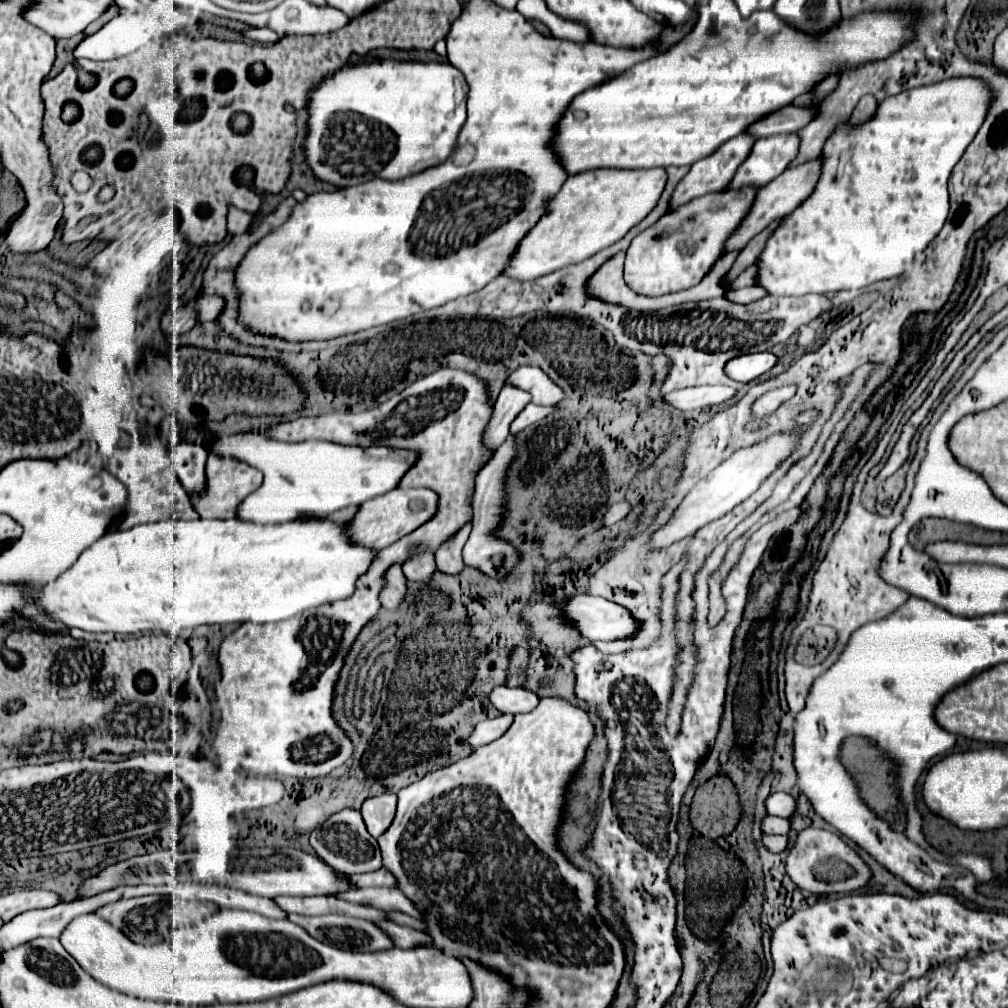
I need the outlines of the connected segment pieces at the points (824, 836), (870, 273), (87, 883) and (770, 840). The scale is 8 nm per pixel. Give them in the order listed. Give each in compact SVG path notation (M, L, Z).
M805 828L797 834L795 844L789 848L789 854L785 860L785 870L799 888L813 892L813 894L857 892L871 878L869 868L861 862L859 854L851 846L847 846L835 832L815 830L815 828Z
M953 78L953 80L943 80L939 84L933 84L933 86L905 90L897 96L885 98L877 106L877 110L875 110L875 114L869 122L863 122L863 124L843 122L843 124L839 124L823 144L821 178L817 180L813 194L805 202L801 202L801 206L797 206L797 210L793 210L793 214L781 218L781 226L777 226L777 230L773 230L773 234L767 238L763 250L757 258L757 284L761 288L765 288L767 294L775 294L775 296L801 296L801 294L825 294L825 296L829 296L829 294L835 294L839 290L865 288L865 286L869 286L877 280L885 280L885 278L893 278L893 276L903 274L913 264L915 254L923 252L927 248L927 244L943 228L943 222L945 222L947 212L949 212L949 198L947 198L949 174L951 174L953 166L959 162L959 158L963 156L965 146L971 144L979 126L983 124L985 114L989 110L989 102L991 102L991 90L981 80L977 80L977 78Z
M157 850L143 856L133 856L115 864L107 864L99 874L79 882L75 900L97 896L117 886L135 884L165 884L177 874L177 864L169 850Z
M763 836L761 842L769 852L783 852L787 848L787 836Z

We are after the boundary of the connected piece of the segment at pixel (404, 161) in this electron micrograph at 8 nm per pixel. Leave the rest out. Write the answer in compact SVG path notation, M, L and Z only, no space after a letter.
M385 58L357 64L347 62L343 70L323 76L321 82L307 92L305 108L309 118L303 138L305 162L317 180L339 188L357 186L373 178L401 180L433 168L445 162L457 144L459 130L465 124L467 92L469 86L463 74L449 62Z

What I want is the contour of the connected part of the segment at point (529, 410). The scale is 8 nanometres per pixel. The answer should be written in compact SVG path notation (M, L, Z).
M529 404L529 406L517 416L517 420L513 422L513 426L511 426L509 430L511 430L511 432L519 432L519 430L523 430L525 426L535 424L535 422L539 422L541 418L545 418L549 412L551 412L551 406L535 406L535 404Z

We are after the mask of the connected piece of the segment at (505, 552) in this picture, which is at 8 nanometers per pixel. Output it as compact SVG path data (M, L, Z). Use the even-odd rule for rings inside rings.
M509 434L505 444L495 452L495 456L483 466L483 470L477 474L475 478L475 496L473 496L473 530L471 536L463 548L463 560L465 564L485 572L487 576L493 576L497 580L503 580L505 572L511 570L517 560L519 554L517 550L513 550L513 546L501 538L495 538L495 526L497 522L503 520L503 480L505 480L505 470L509 468L509 464L515 460L515 436ZM497 572L497 574L495 574Z

